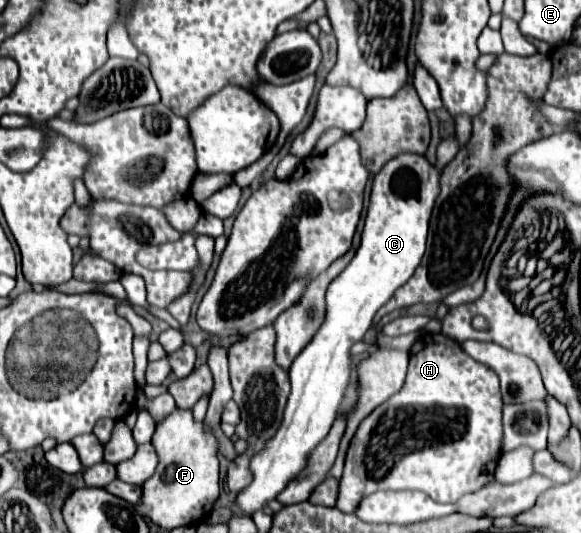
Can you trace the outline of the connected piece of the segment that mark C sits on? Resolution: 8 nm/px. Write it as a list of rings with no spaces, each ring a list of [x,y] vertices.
[[[403,153],[387,163],[383,173],[375,175],[361,247],[345,271],[331,281],[325,295],[325,319],[289,369],[291,393],[275,437],[251,457],[249,467],[253,481],[235,501],[235,507],[243,515],[253,517],[253,513],[263,511],[269,501],[277,499],[277,495],[307,469],[311,451],[327,437],[351,381],[351,347],[363,339],[373,325],[375,313],[403,283],[407,283],[421,263],[429,217],[437,195],[439,173],[435,173],[433,165],[429,165],[423,155]]]

